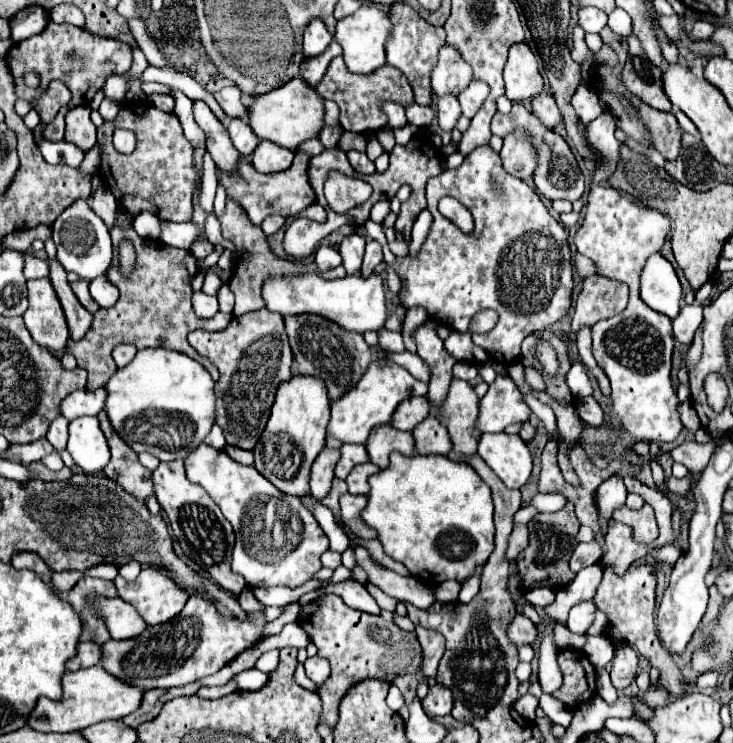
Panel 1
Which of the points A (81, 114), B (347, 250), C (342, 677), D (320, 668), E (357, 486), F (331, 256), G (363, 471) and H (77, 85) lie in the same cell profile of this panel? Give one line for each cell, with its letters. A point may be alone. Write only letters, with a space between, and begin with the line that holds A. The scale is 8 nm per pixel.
A
B
C
D
E G
F
H

